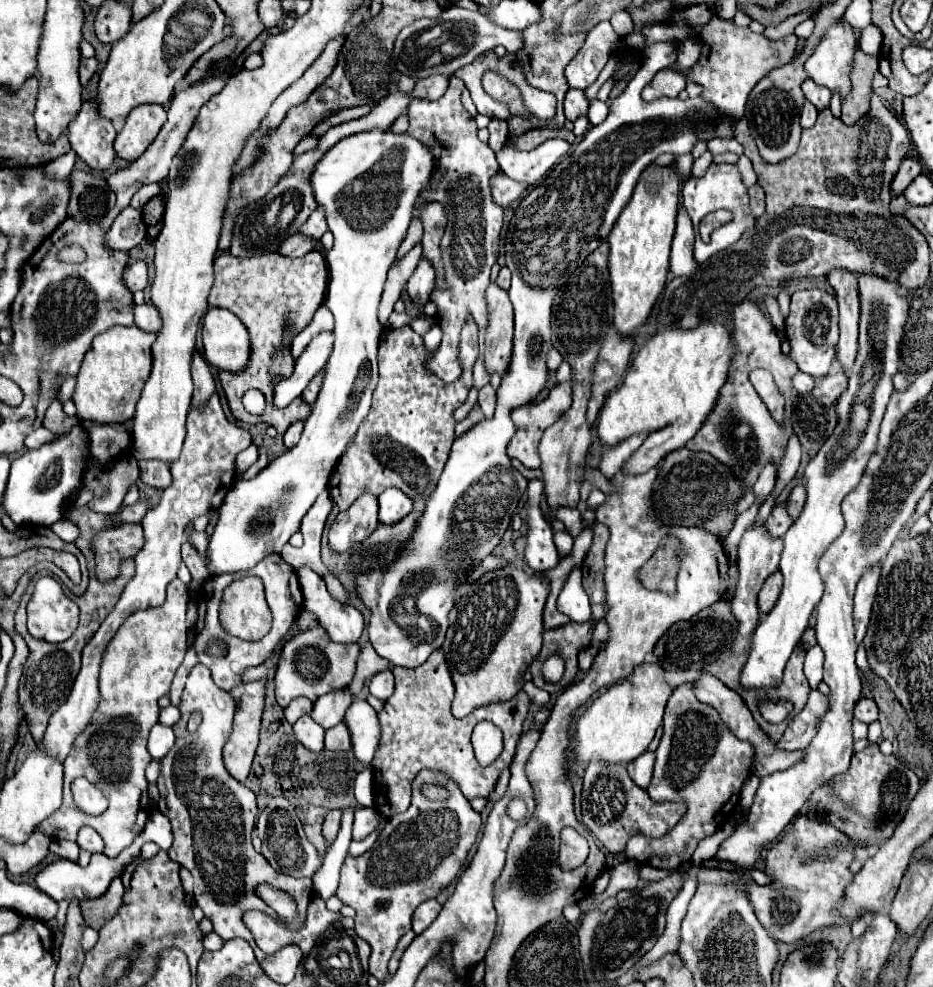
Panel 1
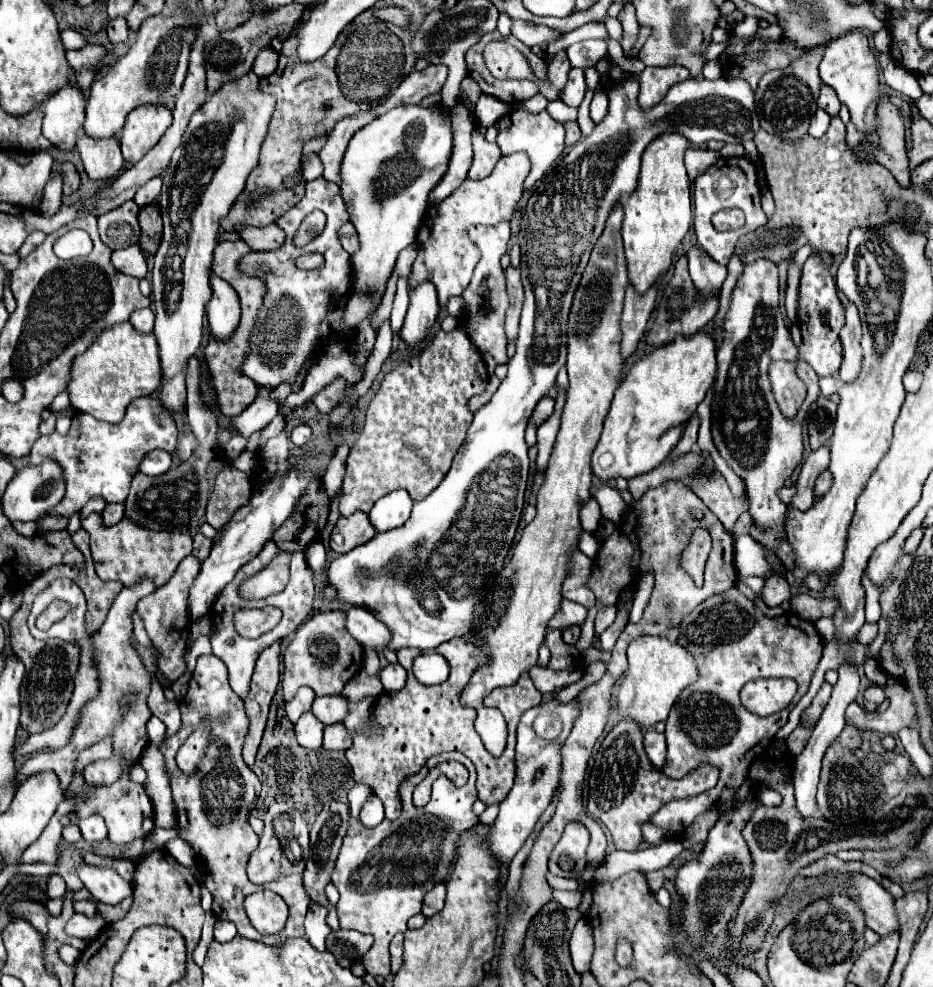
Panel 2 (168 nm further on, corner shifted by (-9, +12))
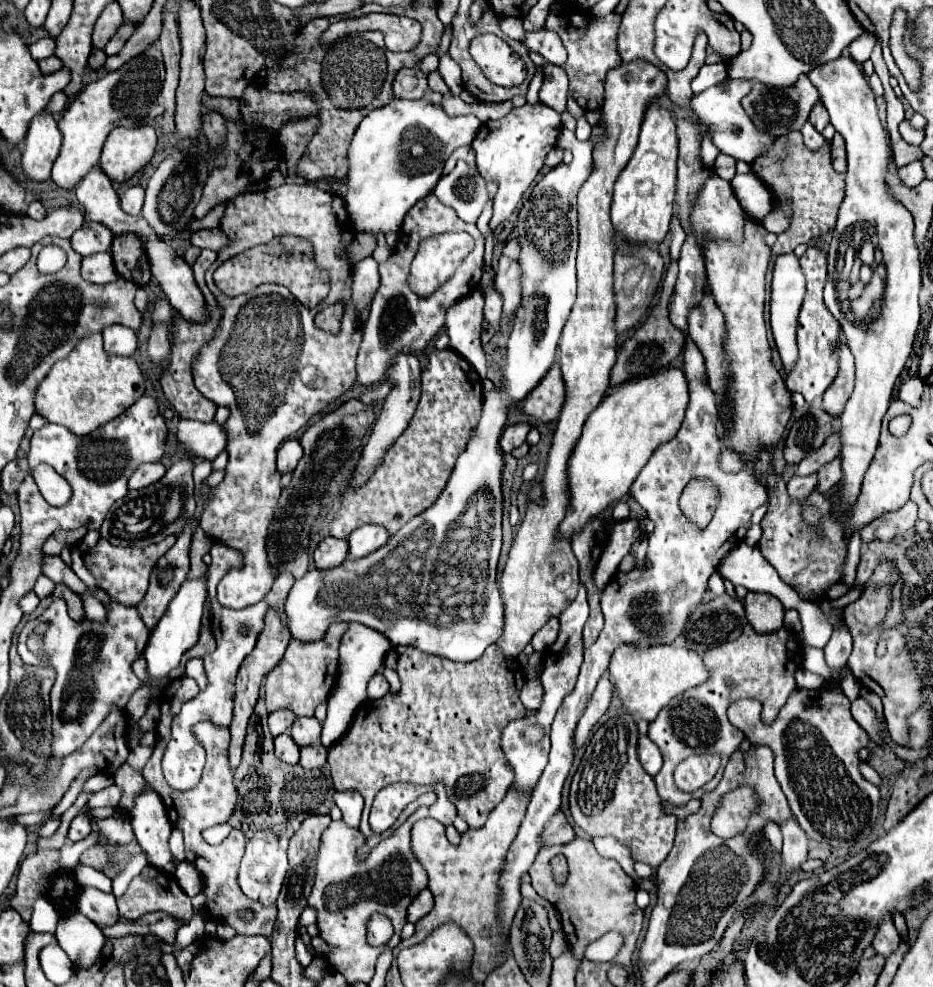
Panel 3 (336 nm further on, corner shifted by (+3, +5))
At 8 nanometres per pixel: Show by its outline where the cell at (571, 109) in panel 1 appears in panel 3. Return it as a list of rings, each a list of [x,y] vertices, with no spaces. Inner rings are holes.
[[[544,64],[542,74],[544,74],[544,82],[540,88],[540,102],[554,108],[556,112],[564,112],[566,94],[568,94],[568,76],[564,68],[554,64]]]

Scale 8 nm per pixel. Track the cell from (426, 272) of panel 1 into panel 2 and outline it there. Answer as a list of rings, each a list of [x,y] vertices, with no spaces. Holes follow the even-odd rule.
[[[428,281],[414,287],[410,291],[410,307],[408,307],[408,315],[400,331],[400,337],[406,343],[422,341],[428,335],[438,311],[440,311],[440,305],[438,305],[436,287],[432,287],[432,283]]]

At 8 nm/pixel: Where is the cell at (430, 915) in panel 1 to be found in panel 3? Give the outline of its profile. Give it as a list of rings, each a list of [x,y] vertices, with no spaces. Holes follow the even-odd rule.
[[[426,888],[426,890],[422,890],[422,892],[410,902],[408,914],[406,914],[408,922],[418,922],[424,914],[428,914],[428,912],[432,910],[432,906],[434,906],[434,898],[432,898],[430,890]]]

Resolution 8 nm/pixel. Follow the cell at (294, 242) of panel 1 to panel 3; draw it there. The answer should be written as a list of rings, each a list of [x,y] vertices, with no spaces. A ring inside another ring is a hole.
[[[212,228],[212,230],[198,230],[190,236],[190,244],[198,246],[198,248],[210,248],[214,252],[220,252],[226,244],[228,238],[220,228]]]

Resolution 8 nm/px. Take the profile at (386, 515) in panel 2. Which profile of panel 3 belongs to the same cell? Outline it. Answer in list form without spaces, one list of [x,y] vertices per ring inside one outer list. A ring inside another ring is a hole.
[[[378,524],[360,526],[358,530],[352,532],[352,536],[348,540],[346,560],[364,558],[364,556],[376,552],[380,546],[384,546],[384,542],[388,542],[388,532],[382,526],[378,526]]]

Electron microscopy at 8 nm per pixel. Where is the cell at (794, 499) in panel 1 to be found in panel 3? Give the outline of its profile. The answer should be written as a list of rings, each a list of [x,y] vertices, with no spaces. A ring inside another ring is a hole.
[[[834,458],[832,462],[824,464],[824,466],[818,470],[818,478],[820,478],[820,482],[818,482],[818,490],[824,492],[824,494],[826,494],[832,486],[836,486],[836,484],[840,482],[840,478],[842,478],[840,458]]]

